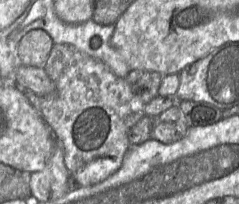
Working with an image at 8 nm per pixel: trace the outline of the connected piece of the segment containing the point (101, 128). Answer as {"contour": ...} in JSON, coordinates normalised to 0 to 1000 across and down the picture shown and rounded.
{"contour":[[[226,216],[180,338],[226,402],[234,441],[172,475],[163,554],[264,730],[280,833],[339,917],[435,887],[510,809],[519,765],[548,721],[540,642],[607,564],[607,510],[556,456],[523,382],[485,373],[431,304],[293,221]]]}

